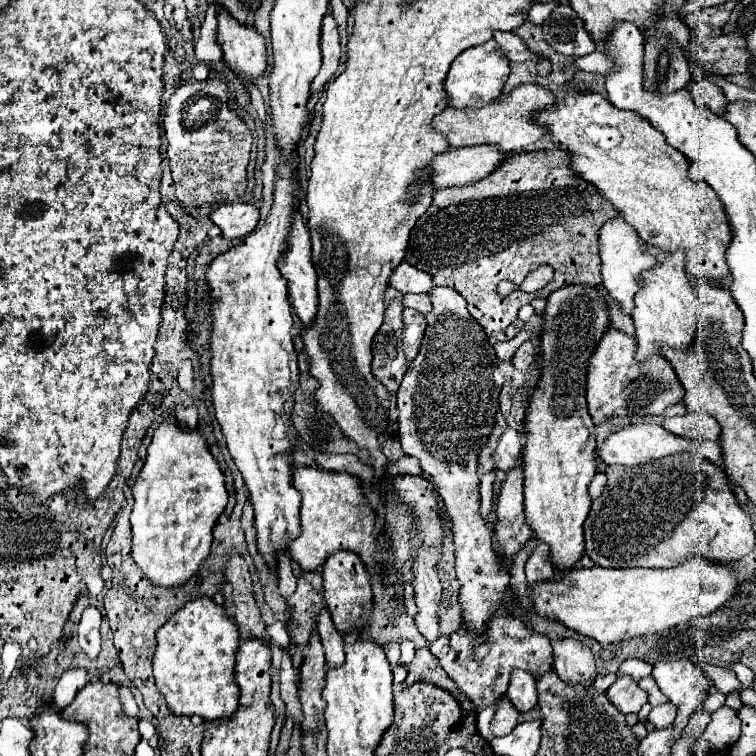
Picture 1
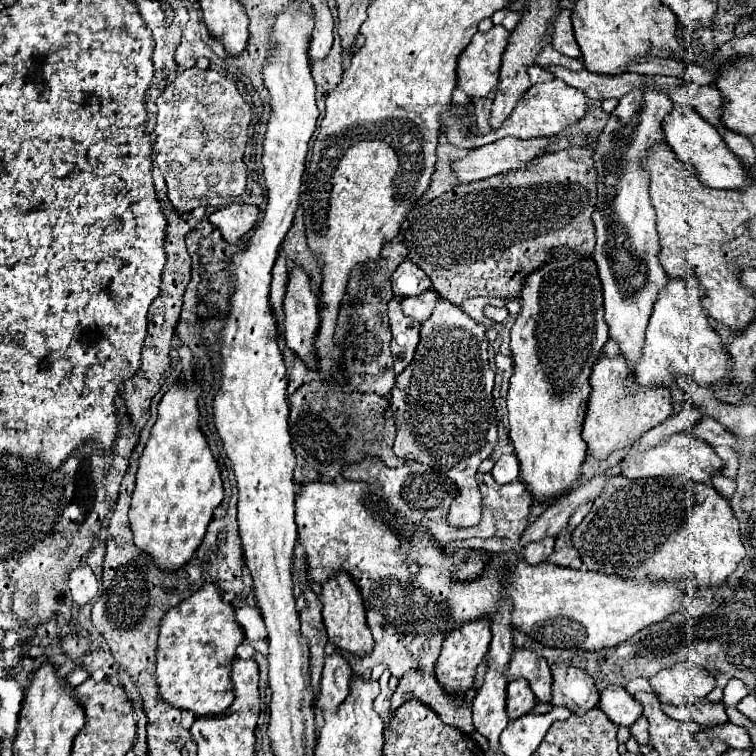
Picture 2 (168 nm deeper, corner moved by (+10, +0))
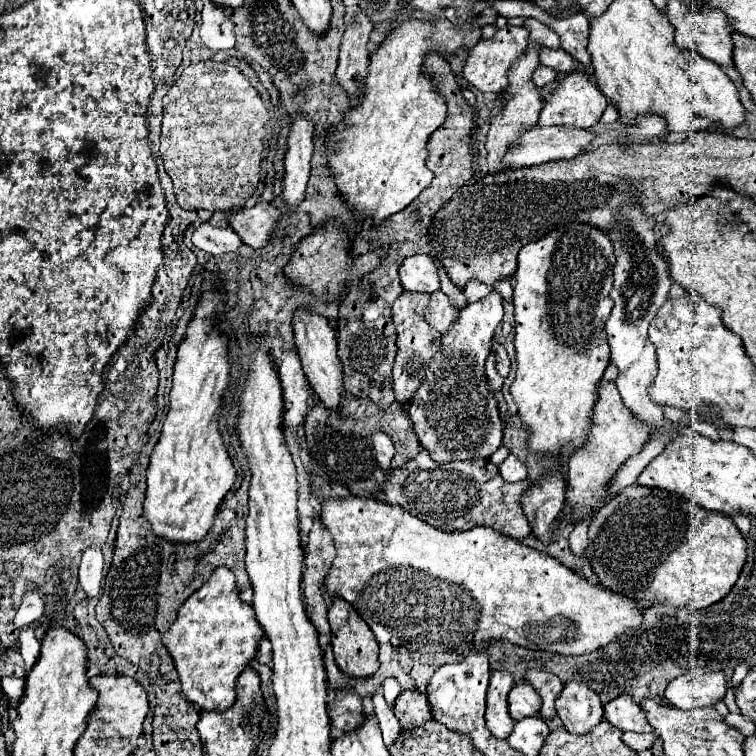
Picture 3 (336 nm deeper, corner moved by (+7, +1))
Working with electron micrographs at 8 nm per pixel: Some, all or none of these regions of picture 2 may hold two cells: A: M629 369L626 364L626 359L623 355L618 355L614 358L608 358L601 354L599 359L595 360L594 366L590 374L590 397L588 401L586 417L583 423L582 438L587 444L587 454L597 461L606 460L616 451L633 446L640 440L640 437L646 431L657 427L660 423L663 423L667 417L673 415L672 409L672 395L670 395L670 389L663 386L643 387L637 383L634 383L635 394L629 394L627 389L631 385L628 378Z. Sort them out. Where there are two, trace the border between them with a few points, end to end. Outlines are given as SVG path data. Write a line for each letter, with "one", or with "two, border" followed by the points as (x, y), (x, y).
A: one

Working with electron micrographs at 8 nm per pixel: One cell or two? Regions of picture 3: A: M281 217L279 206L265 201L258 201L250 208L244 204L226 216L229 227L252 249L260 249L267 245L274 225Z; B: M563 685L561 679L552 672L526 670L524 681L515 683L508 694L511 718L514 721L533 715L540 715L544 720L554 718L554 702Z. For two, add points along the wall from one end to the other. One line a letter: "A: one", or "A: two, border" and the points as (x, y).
A: one
B: two, border (523, 681), (526, 681), (539, 696), (539, 714)

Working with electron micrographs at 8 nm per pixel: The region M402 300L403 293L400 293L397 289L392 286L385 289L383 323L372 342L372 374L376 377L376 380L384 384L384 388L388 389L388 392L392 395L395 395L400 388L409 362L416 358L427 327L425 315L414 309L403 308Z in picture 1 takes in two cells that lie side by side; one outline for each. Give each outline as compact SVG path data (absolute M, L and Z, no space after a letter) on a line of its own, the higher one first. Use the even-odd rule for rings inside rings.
M392 286L385 289L383 323L372 342L372 374L395 395L409 366L402 344L403 293Z
M403 308L403 351L412 362L420 350L427 323L425 315L414 309Z

